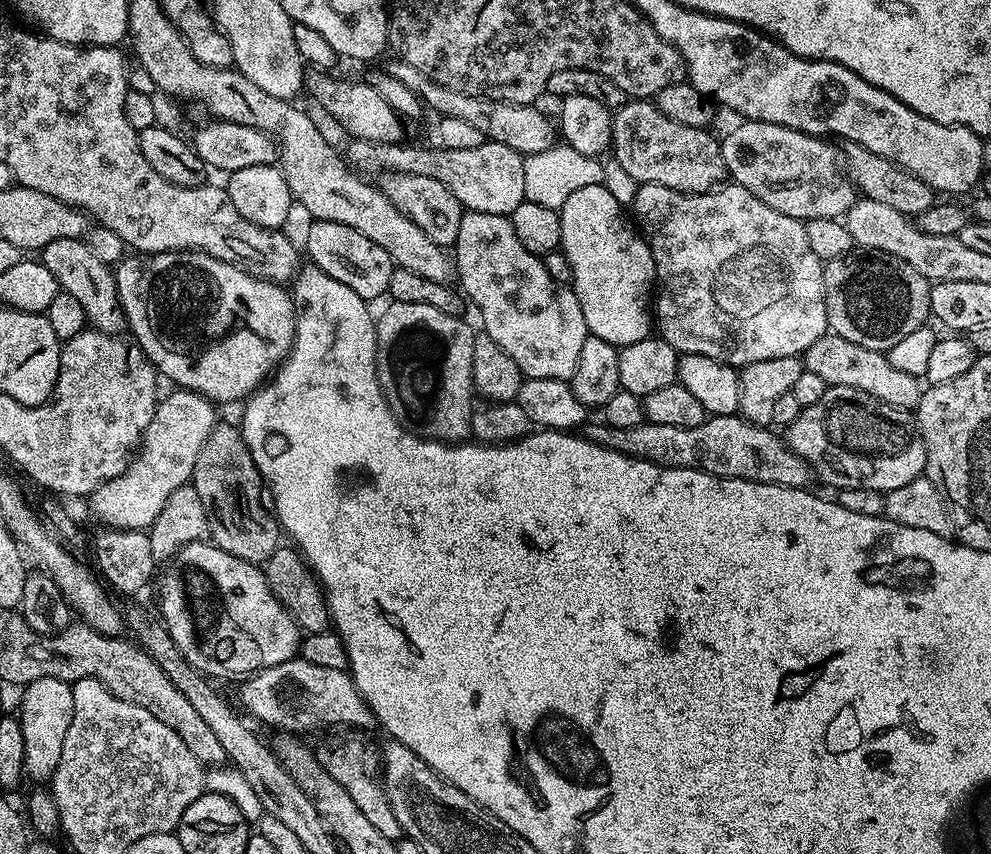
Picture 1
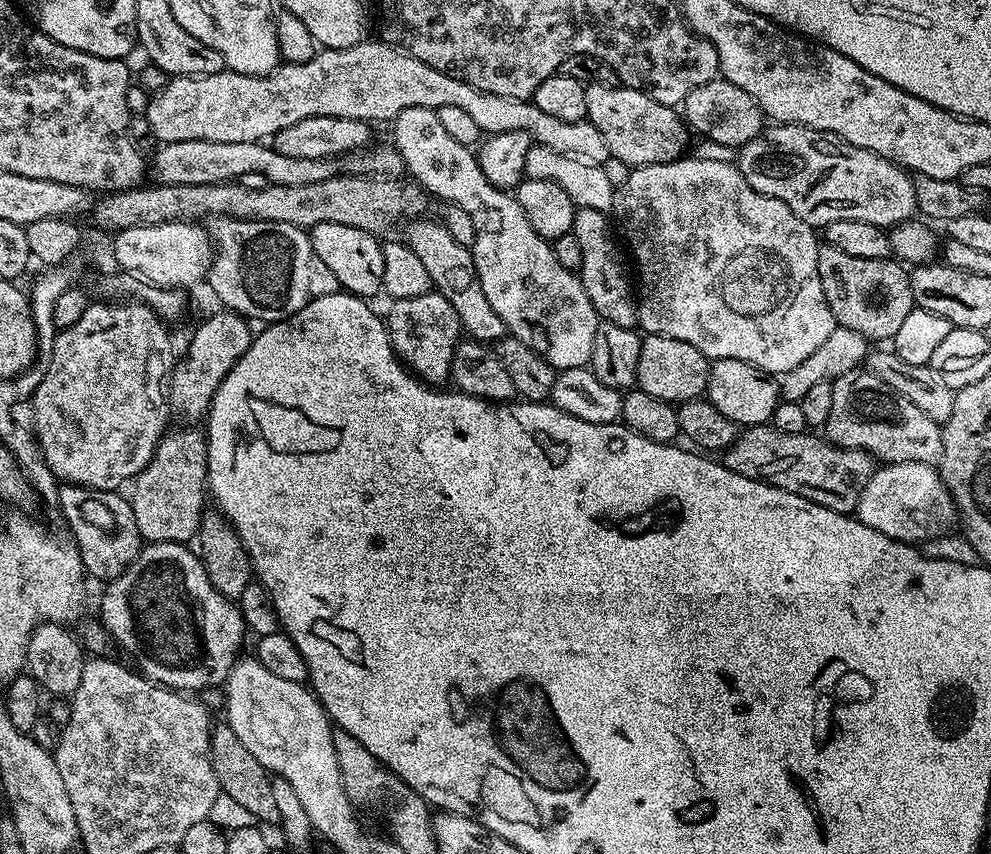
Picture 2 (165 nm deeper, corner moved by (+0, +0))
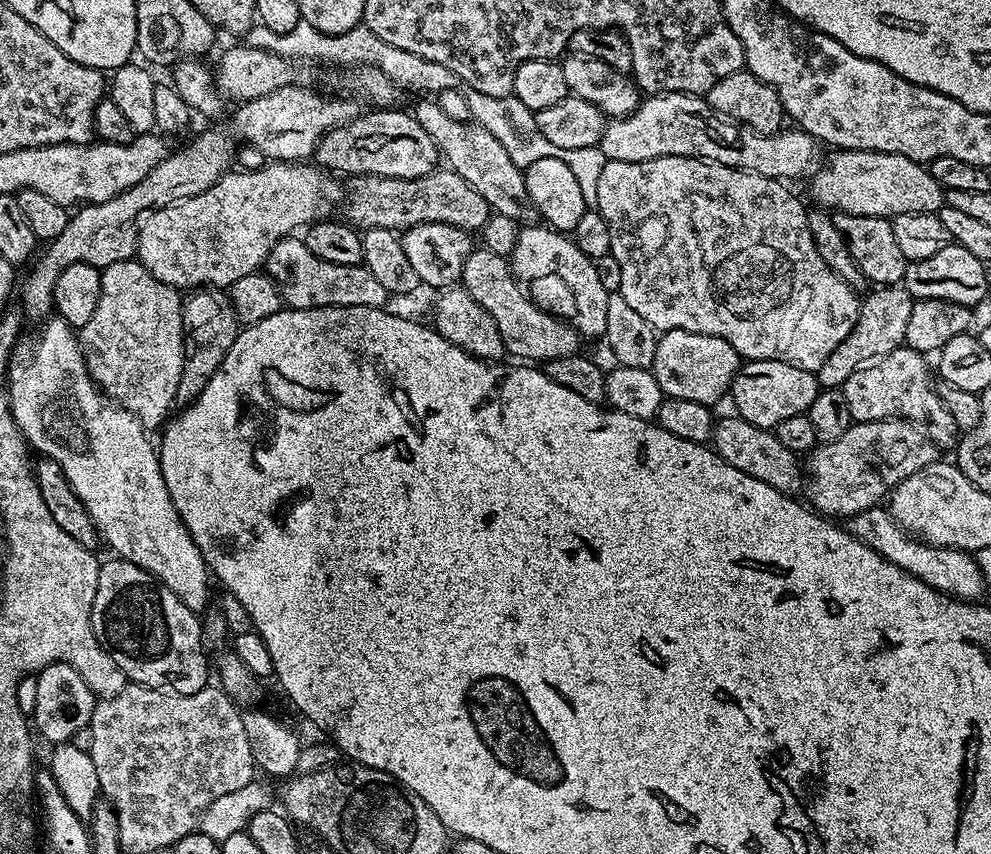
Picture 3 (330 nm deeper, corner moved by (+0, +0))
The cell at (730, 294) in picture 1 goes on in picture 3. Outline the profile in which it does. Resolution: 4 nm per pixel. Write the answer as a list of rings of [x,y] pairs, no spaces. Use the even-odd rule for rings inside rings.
[[[663,156],[646,162],[605,160],[598,178],[598,198],[594,208],[602,214],[602,218],[606,218],[606,226],[610,226],[612,256],[622,270],[619,296],[626,298],[626,303],[638,310],[638,315],[646,318],[648,325],[656,329],[657,333],[690,330],[694,334],[726,338],[726,342],[730,342],[730,346],[734,346],[736,353],[745,361],[777,360],[816,373],[822,362],[834,354],[838,342],[842,342],[846,334],[854,330],[862,300],[849,284],[842,282],[842,278],[830,270],[830,266],[826,266],[826,262],[822,262],[810,234],[806,207],[788,188],[791,187],[787,183],[771,180],[757,172],[731,168],[694,156]]]

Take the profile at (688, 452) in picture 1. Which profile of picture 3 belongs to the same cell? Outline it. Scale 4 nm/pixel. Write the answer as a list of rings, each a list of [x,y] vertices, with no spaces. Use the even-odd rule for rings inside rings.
[[[879,420],[878,422],[853,422],[850,430],[829,444],[820,444],[812,449],[806,460],[807,503],[815,511],[828,518],[851,518],[867,508],[875,508],[896,488],[903,479],[909,478],[938,460],[936,443],[926,433],[908,420]]]

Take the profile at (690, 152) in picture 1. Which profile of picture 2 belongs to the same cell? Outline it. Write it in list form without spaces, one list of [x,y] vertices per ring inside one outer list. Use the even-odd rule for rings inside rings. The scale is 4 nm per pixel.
[[[601,84],[587,85],[586,119],[594,126],[598,126],[598,134],[602,134],[602,138],[606,142],[609,157],[613,161],[621,160],[622,163],[628,164],[629,169],[674,162],[687,153],[684,151],[688,148],[690,129],[684,123],[681,113],[673,105],[654,102],[654,98],[650,98],[633,88],[602,86]]]

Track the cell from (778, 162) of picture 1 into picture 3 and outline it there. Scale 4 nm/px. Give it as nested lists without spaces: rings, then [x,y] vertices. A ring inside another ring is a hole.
[[[841,148],[829,151],[820,169],[812,173],[812,204],[833,214],[862,214],[863,216],[882,216],[891,218],[915,212],[935,212],[946,204],[946,190],[928,173],[927,167],[917,160],[902,158],[902,154],[886,154],[885,152],[867,152],[866,150],[850,150]]]

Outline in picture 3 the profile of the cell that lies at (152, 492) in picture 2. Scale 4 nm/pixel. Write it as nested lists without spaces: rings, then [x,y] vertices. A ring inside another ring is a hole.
[[[192,290],[182,300],[182,330],[184,331],[184,365],[178,382],[177,401],[187,406],[206,390],[206,382],[222,366],[222,358],[234,346],[238,321],[231,300],[220,290]]]

